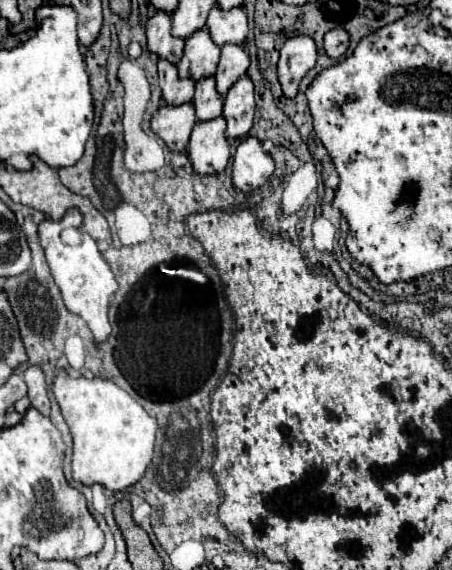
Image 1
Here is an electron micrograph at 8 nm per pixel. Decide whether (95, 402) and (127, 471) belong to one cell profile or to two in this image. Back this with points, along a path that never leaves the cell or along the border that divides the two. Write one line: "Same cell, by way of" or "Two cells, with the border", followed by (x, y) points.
Same cell, by way of (110, 435)

